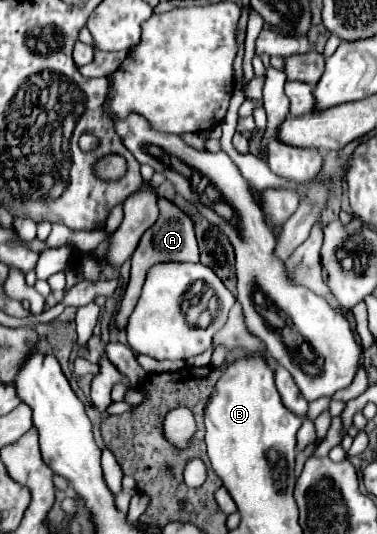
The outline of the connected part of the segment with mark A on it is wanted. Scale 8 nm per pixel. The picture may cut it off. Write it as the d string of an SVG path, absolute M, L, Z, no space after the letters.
M160 198L158 200L158 206L160 206L160 218L154 222L152 228L148 228L132 256L132 272L130 272L130 282L126 286L126 294L124 294L124 300L122 300L122 308L116 316L116 322L120 326L126 326L126 320L130 316L130 312L134 310L134 304L140 296L140 290L142 290L142 284L144 284L144 278L146 278L146 272L150 266L154 266L156 262L198 262L200 256L198 256L198 242L196 242L196 236L194 236L194 222L188 214L184 214L174 202L166 200L166 198Z

